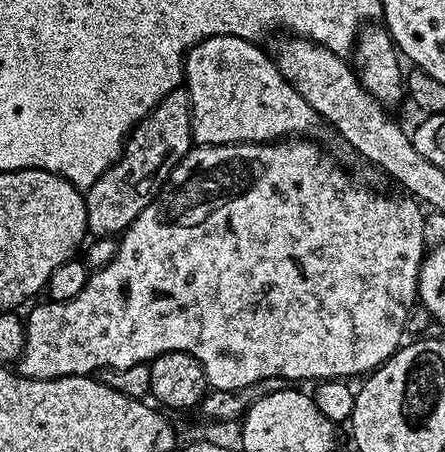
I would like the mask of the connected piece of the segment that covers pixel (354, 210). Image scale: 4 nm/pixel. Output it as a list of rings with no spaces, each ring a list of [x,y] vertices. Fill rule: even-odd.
[[[281,139],[269,143],[253,141],[239,145],[200,145],[191,148],[170,172],[170,178],[158,190],[154,201],[148,203],[148,207],[136,215],[130,228],[121,234],[122,242],[114,258],[103,269],[95,268],[91,272],[88,283],[84,283],[84,291],[80,291],[80,295],[71,301],[45,303],[36,306],[30,314],[25,314],[26,342],[22,356],[16,362],[17,372],[23,377],[45,381],[53,377],[85,377],[104,369],[144,365],[168,351],[184,351],[204,367],[207,386],[220,391],[236,391],[260,379],[273,377],[282,377],[288,383],[317,383],[369,375],[403,344],[406,320],[418,301],[418,272],[428,249],[424,239],[427,214],[423,206],[409,195],[401,196],[389,197],[386,193],[373,193],[357,185],[344,170],[334,166],[333,159],[314,139]]]

